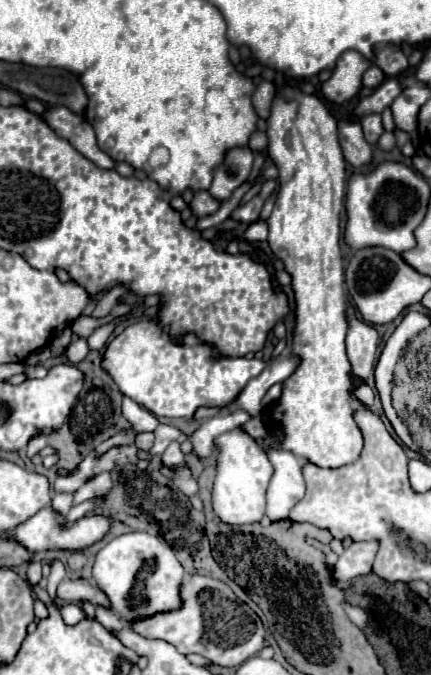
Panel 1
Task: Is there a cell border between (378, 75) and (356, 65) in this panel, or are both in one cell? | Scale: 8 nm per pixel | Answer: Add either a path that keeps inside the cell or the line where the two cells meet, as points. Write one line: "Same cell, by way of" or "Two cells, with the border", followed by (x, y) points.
Two cells, with the border (363, 86), (362, 80), (364, 72), (366, 72), (366, 70), (373, 63)

